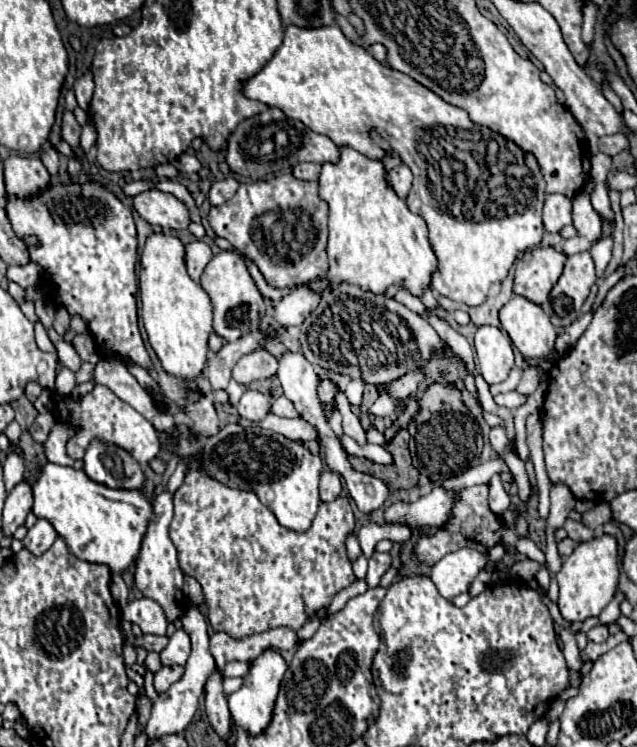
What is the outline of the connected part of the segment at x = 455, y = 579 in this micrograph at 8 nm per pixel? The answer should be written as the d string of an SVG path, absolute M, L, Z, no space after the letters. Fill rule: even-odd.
M461 548L443 556L431 568L431 580L437 586L439 594L447 600L469 590L477 574L487 562L487 554L481 554L473 548Z

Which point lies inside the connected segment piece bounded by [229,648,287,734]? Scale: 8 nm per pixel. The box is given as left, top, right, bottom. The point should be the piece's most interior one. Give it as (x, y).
(251, 706)

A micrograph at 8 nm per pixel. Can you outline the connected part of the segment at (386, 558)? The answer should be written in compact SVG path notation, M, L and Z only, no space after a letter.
M375 552L375 554L369 558L369 570L367 570L367 576L365 576L365 582L369 584L369 588L379 586L379 580L381 580L381 576L387 572L389 566L391 566L391 556L389 556L389 554Z

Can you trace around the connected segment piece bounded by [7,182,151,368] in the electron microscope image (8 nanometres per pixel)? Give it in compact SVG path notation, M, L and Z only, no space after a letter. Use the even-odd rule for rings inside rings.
M89 182L89 184L49 186L49 190L45 190L45 192L39 194L37 198L31 198L29 202L19 200L19 198L9 200L9 202L7 202L7 216L9 216L9 220L11 220L11 224L13 224L13 230L15 230L15 234L17 234L19 238L23 238L23 236L27 236L27 234L33 234L33 236L39 238L41 244L39 244L37 248L29 248L31 260L33 260L33 262L39 262L39 264L43 266L43 270L47 272L47 278L49 278L49 280L53 282L53 286L55 286L55 300L57 300L59 304L63 304L63 306L69 310L69 314L79 314L79 316L83 316L83 318L87 320L89 332L95 336L97 346L99 346L105 354L119 354L121 358L129 358L129 360L137 362L137 364L143 366L143 368L151 368L151 358L149 358L149 354L147 354L147 350L145 350L145 346L143 346L143 338L141 338L141 334L139 334L137 315L138 277L135 270L138 262L138 240L131 210L129 210L113 192L109 192L105 186Z

